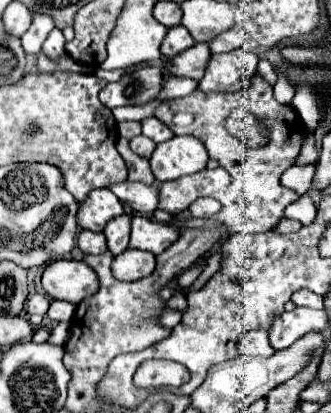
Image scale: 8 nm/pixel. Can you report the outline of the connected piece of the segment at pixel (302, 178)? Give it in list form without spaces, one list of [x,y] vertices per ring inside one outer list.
[[[314,164],[308,166],[292,166],[282,174],[282,184],[304,196],[310,190],[310,182],[314,176]]]

